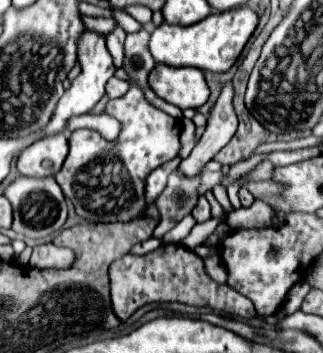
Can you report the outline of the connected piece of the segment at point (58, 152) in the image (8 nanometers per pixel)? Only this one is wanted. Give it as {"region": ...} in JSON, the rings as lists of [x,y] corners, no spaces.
{"region":[[[62,132],[54,136],[44,136],[18,156],[18,170],[20,174],[32,178],[56,176],[66,156],[68,156],[68,140]]]}

